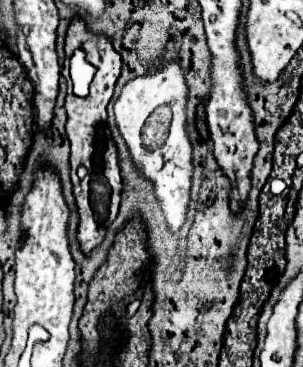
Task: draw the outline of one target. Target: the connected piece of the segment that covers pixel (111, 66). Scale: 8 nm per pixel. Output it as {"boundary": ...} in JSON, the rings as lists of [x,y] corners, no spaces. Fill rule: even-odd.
{"boundary":[[[73,19],[67,31],[65,51],[73,53],[75,49],[83,49],[85,57],[91,65],[95,65],[97,73],[91,83],[91,91],[87,97],[73,95],[67,89],[67,139],[71,143],[71,183],[73,183],[73,197],[79,215],[77,227],[77,241],[81,251],[89,257],[105,239],[105,229],[115,221],[121,203],[121,175],[117,163],[117,149],[111,141],[111,133],[107,127],[107,103],[113,97],[113,87],[117,83],[121,71],[121,55],[113,49],[107,37],[97,37],[85,29],[81,19]]]}

